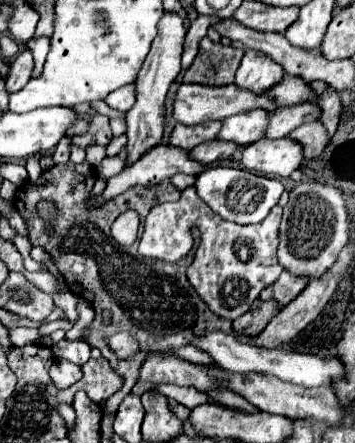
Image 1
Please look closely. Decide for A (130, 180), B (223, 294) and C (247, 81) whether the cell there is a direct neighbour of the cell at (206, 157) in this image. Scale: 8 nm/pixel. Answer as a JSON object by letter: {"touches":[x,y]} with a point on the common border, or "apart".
{"A":{"touches":[195,160]},"B":"apart","C":"apart"}

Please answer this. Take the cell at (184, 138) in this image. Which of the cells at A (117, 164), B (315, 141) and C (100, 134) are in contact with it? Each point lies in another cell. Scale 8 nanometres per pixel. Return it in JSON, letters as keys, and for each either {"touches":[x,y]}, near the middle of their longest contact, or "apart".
{"A":"apart","B":"apart","C":"apart"}

